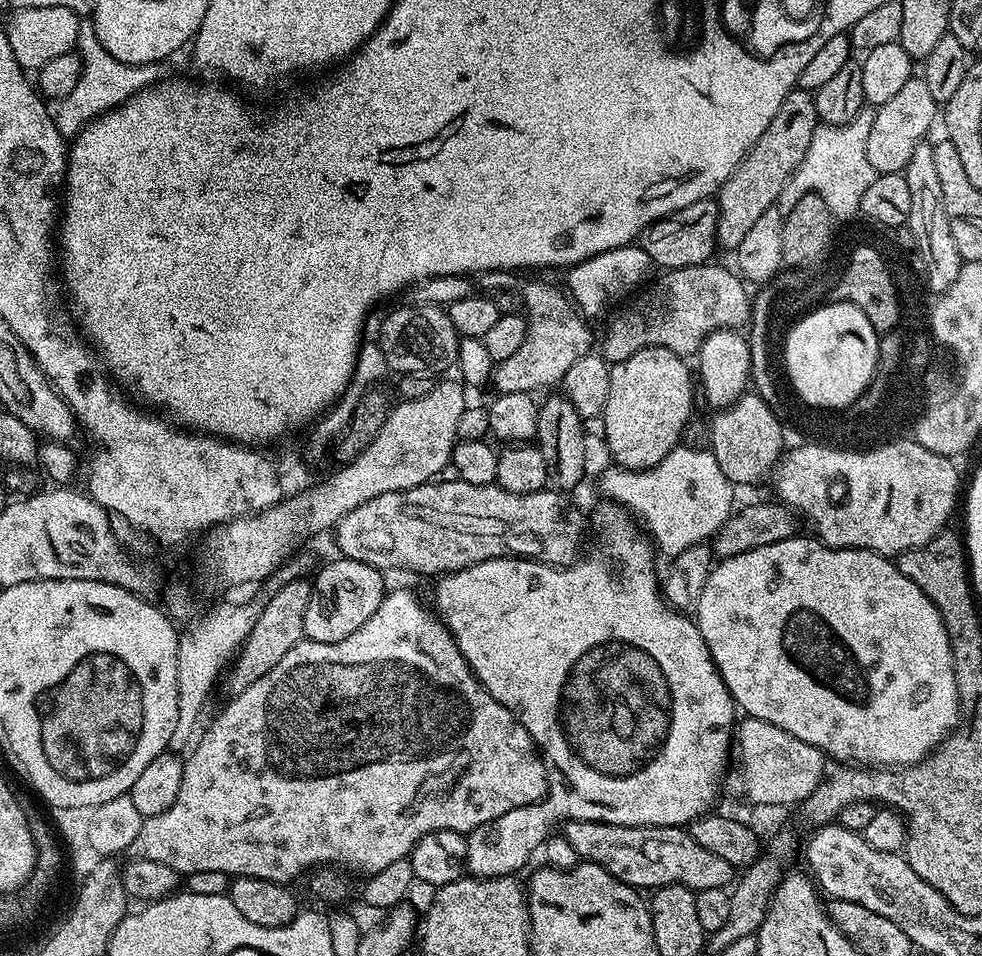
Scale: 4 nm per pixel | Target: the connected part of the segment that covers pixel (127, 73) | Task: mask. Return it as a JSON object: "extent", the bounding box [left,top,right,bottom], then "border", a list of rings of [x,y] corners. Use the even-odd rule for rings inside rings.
{"extent":[54,16,162,138],"border":[[[90,16],[80,18],[76,45],[76,52],[82,64],[82,74],[67,98],[59,101],[54,118],[59,132],[66,138],[75,137],[84,128],[84,125],[91,123],[96,117],[110,109],[124,104],[142,89],[157,83],[162,76],[159,63],[126,64],[114,58],[109,51],[101,46]]]}

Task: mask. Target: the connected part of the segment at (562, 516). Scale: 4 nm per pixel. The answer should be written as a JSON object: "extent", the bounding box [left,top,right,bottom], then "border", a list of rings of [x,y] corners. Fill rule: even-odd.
{"extent":[334,478,586,578],"border":[[[459,478],[451,479],[419,484],[401,492],[378,494],[378,498],[362,502],[358,510],[350,510],[334,529],[339,555],[381,570],[405,568],[408,572],[421,572],[431,578],[469,568],[483,560],[499,560],[509,554],[553,566],[567,566],[581,555],[580,535],[584,532],[584,524],[586,528],[586,516],[568,504],[563,491],[510,494],[510,490],[502,490],[496,483],[474,486]]]}

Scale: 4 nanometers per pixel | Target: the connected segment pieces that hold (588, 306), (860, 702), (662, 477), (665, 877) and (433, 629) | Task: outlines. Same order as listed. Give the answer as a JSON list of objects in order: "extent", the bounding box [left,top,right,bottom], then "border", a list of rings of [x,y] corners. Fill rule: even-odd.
[{"extent":[566,246,653,318],"border":[[[642,246],[606,250],[594,258],[586,258],[580,264],[573,264],[567,269],[566,292],[581,316],[585,318],[600,316],[615,300],[623,301],[629,294],[635,293],[649,279],[648,271],[653,271],[653,268],[652,259]]]},{"extent":[694,534,960,768],"border":[[[795,534],[780,542],[758,546],[746,553],[721,559],[713,567],[706,578],[706,586],[702,586],[702,598],[698,598],[694,619],[710,650],[712,661],[716,663],[718,674],[741,713],[770,722],[786,730],[786,734],[794,734],[794,738],[802,742],[810,742],[810,746],[833,761],[878,768],[906,768],[909,764],[917,764],[935,752],[960,718],[958,690],[952,669],[952,647],[946,626],[934,602],[930,602],[924,591],[910,582],[906,574],[898,571],[889,557],[867,552],[865,548],[830,548],[820,543],[819,539],[808,536]]]},{"extent":[600,446,733,558],"border":[[[678,446],[658,462],[658,466],[650,466],[646,470],[630,470],[619,466],[611,466],[600,476],[600,492],[611,503],[620,505],[642,525],[643,531],[652,541],[655,551],[671,558],[682,554],[695,544],[711,541],[723,523],[732,515],[733,484],[722,474],[722,466],[718,466],[718,458],[707,448],[684,448]]]},{"extent":[562,820,734,893],"border":[[[593,820],[563,821],[562,838],[576,851],[581,861],[602,866],[614,878],[637,890],[655,890],[668,884],[681,884],[698,893],[715,888],[727,889],[734,880],[730,862],[718,858],[694,842],[683,827],[618,826]]]},{"extent":[130,588,548,886],"border":[[[404,588],[398,589],[397,592],[389,591],[378,606],[378,610],[374,610],[374,614],[370,614],[370,618],[366,618],[366,622],[362,622],[362,626],[358,626],[358,630],[354,630],[354,634],[350,634],[350,638],[342,638],[342,642],[314,642],[307,638],[298,641],[288,651],[286,658],[282,658],[282,662],[278,662],[278,666],[274,666],[274,670],[262,674],[262,678],[258,678],[258,682],[254,682],[254,686],[246,686],[246,690],[242,690],[242,694],[231,697],[227,702],[229,704],[217,714],[216,721],[209,726],[208,733],[197,742],[196,749],[189,756],[186,756],[184,773],[182,774],[182,786],[178,790],[178,798],[174,798],[174,806],[170,806],[170,810],[162,810],[162,814],[147,817],[142,830],[138,830],[138,838],[134,838],[130,849],[131,855],[135,859],[162,862],[181,874],[201,872],[202,870],[218,870],[219,872],[225,872],[230,878],[249,876],[250,878],[262,878],[263,880],[269,880],[275,884],[285,886],[291,885],[293,883],[291,880],[298,879],[300,875],[303,877],[309,870],[316,870],[321,866],[335,866],[340,870],[353,868],[354,871],[364,872],[363,875],[369,877],[373,876],[378,870],[390,866],[390,862],[398,862],[405,859],[411,853],[413,846],[426,834],[437,832],[438,830],[454,830],[455,832],[467,834],[486,822],[494,822],[494,818],[502,818],[502,814],[510,814],[510,810],[518,810],[522,806],[536,804],[548,795],[548,775],[544,769],[544,759],[540,757],[537,746],[530,738],[530,734],[520,725],[520,721],[512,715],[512,712],[506,710],[506,706],[502,706],[502,702],[498,702],[480,685],[480,679],[472,672],[472,667],[458,650],[456,640],[444,627],[443,620],[436,615],[429,605],[427,608],[414,593],[407,592]]]}]

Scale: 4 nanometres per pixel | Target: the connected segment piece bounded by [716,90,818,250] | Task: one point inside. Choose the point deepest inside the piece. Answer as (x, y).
(756, 185)

